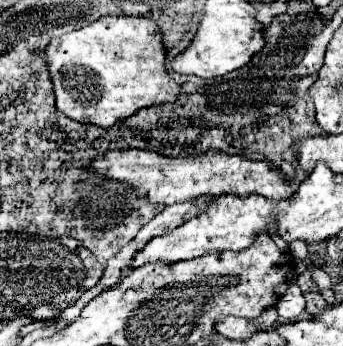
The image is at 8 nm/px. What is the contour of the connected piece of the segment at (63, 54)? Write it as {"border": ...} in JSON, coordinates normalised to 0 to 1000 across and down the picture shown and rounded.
{"border":[[[292,49],[239,84],[157,107],[122,165],[157,246],[163,315],[233,355],[327,367],[414,309],[513,292],[525,269],[484,211],[461,78],[426,49]]]}

